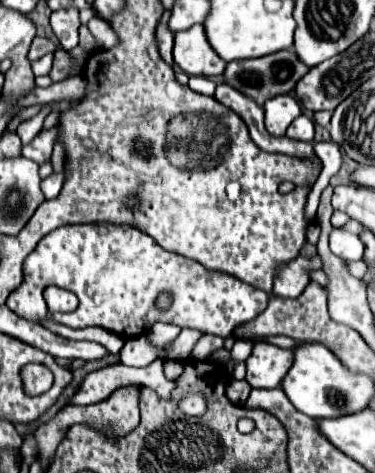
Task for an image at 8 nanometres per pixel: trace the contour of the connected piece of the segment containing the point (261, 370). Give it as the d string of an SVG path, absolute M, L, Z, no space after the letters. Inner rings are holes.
M258 341L252 355L246 359L246 381L256 389L274 389L282 385L288 369L292 367L294 351L282 349L266 341Z

